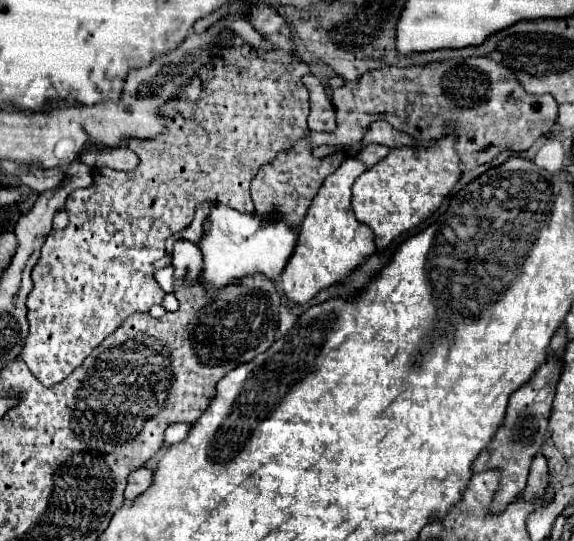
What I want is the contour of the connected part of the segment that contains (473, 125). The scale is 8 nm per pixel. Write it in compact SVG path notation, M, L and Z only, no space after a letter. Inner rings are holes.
M491 58L371 70L355 82L337 88L333 92L333 106L337 112L337 128L329 134L315 134L311 140L313 148L321 144L359 144L375 120L385 120L415 140L443 138L451 124L457 134L457 154L465 170L491 162L503 150L527 152L557 120L557 102L551 94L527 94L521 90L517 78L513 78L513 72Z

